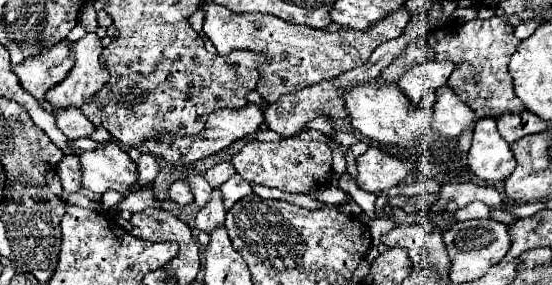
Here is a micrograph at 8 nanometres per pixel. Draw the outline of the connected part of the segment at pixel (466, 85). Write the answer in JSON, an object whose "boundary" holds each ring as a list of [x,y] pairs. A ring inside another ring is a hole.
{"boundary":[[[491,17],[491,19],[485,19],[485,21],[475,19],[475,21],[467,21],[467,23],[451,21],[451,23],[435,29],[429,35],[429,45],[433,47],[437,61],[443,61],[443,59],[455,61],[455,71],[451,73],[447,83],[471,107],[471,111],[477,117],[499,117],[505,111],[523,113],[523,103],[513,91],[513,79],[509,77],[509,69],[507,69],[509,59],[519,45],[519,39],[513,35],[513,27],[509,25],[509,21],[505,17]]]}

